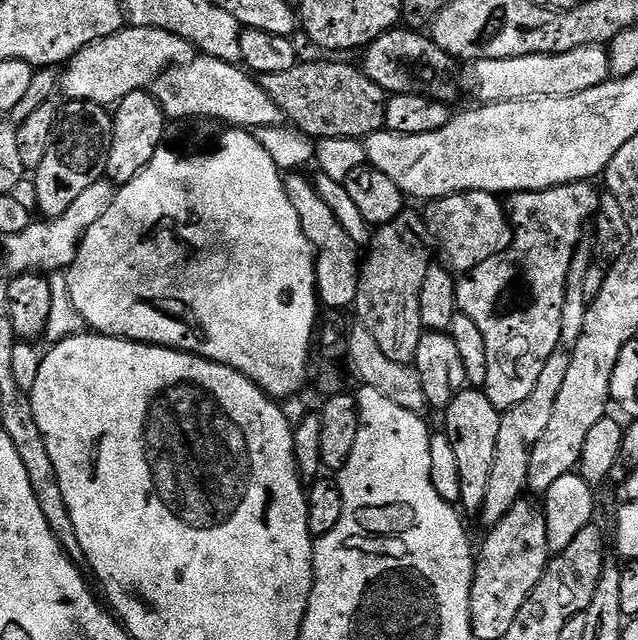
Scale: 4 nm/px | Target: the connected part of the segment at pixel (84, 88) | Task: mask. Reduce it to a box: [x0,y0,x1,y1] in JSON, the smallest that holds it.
[62,26,194,108]

